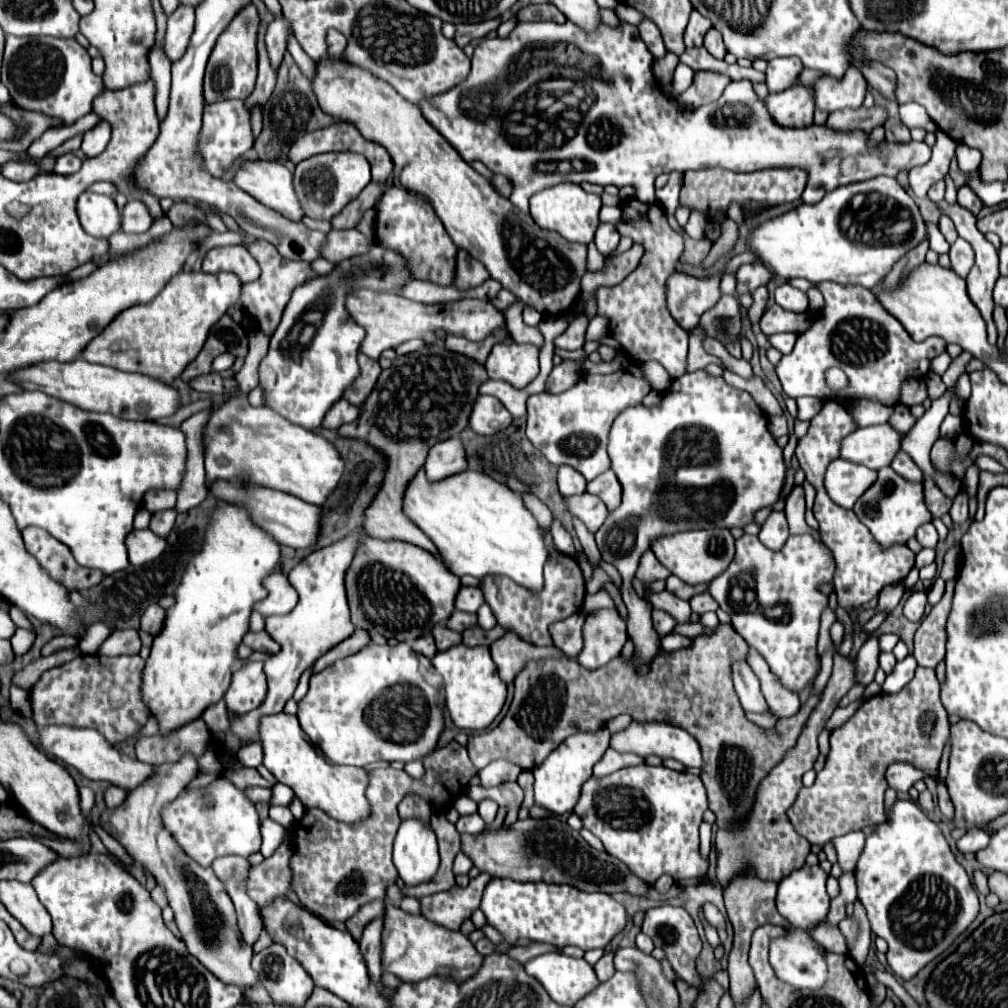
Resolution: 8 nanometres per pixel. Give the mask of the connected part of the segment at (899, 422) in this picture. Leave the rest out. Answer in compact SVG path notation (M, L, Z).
M897 404L897 406L895 406L895 412L893 412L891 420L889 420L889 424L893 424L895 430L903 428L903 432L909 432L909 430L913 428L913 424L915 424L915 418L911 416L911 412L909 412L907 406Z

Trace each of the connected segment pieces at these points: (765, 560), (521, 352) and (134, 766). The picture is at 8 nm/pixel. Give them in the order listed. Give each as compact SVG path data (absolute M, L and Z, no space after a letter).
M745 534L737 540L737 552L727 572L709 584L709 594L731 616L733 628L749 646L757 648L771 672L793 692L803 690L819 672L817 636L827 596L817 586L831 582L833 572L831 552L811 536L789 536L783 550L773 552L757 536Z
M517 342L495 344L495 348L487 358L485 368L489 378L493 380L505 380L513 388L525 388L539 374L539 348L535 348L533 344L517 344Z
M47 726L39 728L41 734L41 748L47 754L53 754L67 762L69 766L75 766L85 778L89 780L107 780L123 790L133 790L135 786L143 784L151 772L155 772L153 764L143 764L139 760L127 758L123 752L119 752L113 744L109 744L99 732L95 730L77 730L69 726Z

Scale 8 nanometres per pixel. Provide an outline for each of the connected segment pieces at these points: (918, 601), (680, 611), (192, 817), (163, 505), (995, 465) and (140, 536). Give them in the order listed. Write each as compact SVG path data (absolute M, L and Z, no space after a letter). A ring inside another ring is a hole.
M913 592L903 606L903 614L907 620L919 622L923 618L925 606L927 606L927 594L925 592Z
M663 590L659 594L653 594L651 596L651 602L653 602L653 608L671 614L673 620L677 620L677 624L691 622L691 608L689 608L687 600L681 600L675 594Z
M219 776L207 788L181 792L181 796L163 810L165 828L173 834L179 846L201 866L211 866L211 862L219 856L239 854L247 858L251 852L257 852L261 846L259 832L259 814L255 806L247 800L245 792L235 788L227 778ZM209 794L213 798L213 806L205 806L203 796Z
M151 490L143 496L143 502L145 502L143 506L153 514L153 512L159 512L159 510L173 508L175 498L177 498L175 490Z
M981 455L975 460L975 464L981 470L988 470L993 473L1005 473L1007 472L1006 468L997 462L994 458L991 458L987 455Z
M131 530L125 544L129 552L129 562L135 566L141 566L159 558L167 546L165 538L153 534L151 530Z

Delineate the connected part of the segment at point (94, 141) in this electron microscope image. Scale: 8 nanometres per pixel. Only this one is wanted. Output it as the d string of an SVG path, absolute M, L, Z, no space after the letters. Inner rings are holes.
M99 122L93 130L89 130L83 138L83 144L81 144L81 150L93 158L97 154L101 154L109 142L109 136L111 136L111 126L107 122Z

